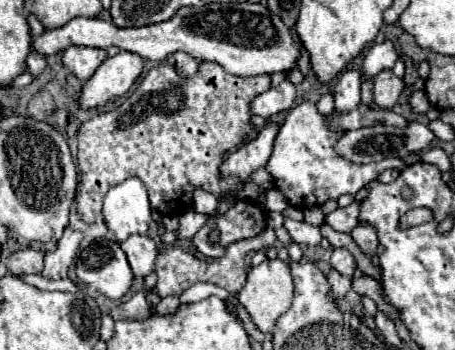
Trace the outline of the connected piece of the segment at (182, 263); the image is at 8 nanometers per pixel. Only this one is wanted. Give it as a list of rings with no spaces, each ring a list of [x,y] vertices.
[[[267,227],[259,237],[249,239],[249,241],[237,241],[233,245],[227,247],[225,255],[221,259],[199,259],[191,253],[185,253],[177,247],[169,249],[169,251],[161,251],[157,255],[155,261],[155,271],[157,271],[157,285],[155,285],[155,293],[159,297],[167,297],[167,295],[181,295],[185,289],[189,289],[193,283],[199,281],[207,281],[207,283],[215,283],[231,293],[237,293],[243,285],[245,285],[245,277],[247,277],[247,267],[245,267],[245,255],[253,249],[269,249],[275,243],[275,231],[271,227]]]

